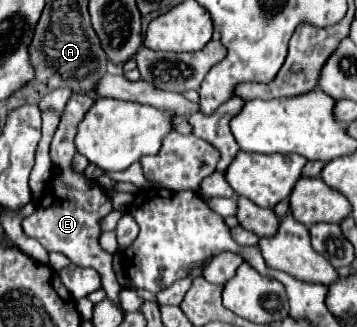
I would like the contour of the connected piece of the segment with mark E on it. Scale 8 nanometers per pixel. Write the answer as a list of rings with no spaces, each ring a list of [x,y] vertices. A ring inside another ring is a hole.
[[[72,94],[72,98],[68,100],[60,118],[60,126],[50,144],[50,158],[54,164],[54,174],[58,178],[54,178],[50,186],[46,188],[42,200],[36,206],[36,212],[22,220],[22,230],[26,236],[38,240],[48,252],[60,252],[68,256],[70,262],[76,266],[94,268],[102,276],[102,288],[106,290],[108,298],[118,304],[118,292],[122,286],[118,284],[114,268],[112,268],[112,254],[104,252],[98,244],[98,238],[100,238],[98,222],[112,210],[110,198],[104,192],[104,188],[98,186],[98,182],[86,180],[82,174],[72,170],[72,156],[76,154],[76,146],[74,146],[76,126],[92,104],[94,100],[88,94]]]

